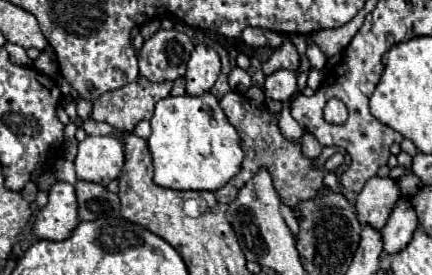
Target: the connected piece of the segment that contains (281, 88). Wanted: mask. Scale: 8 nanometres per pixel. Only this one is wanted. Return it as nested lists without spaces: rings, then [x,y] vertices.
[[[275,71],[265,77],[263,83],[263,93],[269,99],[277,101],[287,101],[297,87],[297,75],[293,71]]]

